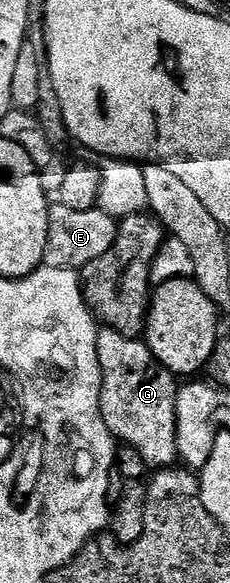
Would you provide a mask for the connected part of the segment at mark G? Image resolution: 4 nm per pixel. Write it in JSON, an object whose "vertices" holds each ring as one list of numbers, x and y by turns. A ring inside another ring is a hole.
{"vertices":[[103,326,96,337,96,352,102,370,100,409,106,428,119,444,132,447,144,457,147,468,165,469,179,462,176,443,176,401,179,384,175,375,150,352,141,338,124,337]]}

